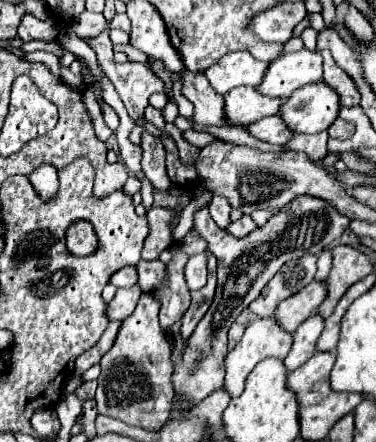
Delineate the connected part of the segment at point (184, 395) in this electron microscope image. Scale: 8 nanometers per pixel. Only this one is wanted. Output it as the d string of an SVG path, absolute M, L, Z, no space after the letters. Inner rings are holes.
M297 196L293 198L287 206L283 206L277 214L273 214L265 226L261 228L255 228L251 234L247 234L245 238L235 238L231 236L229 232L221 230L213 218L209 216L209 210L207 206L199 208L195 214L193 214L193 228L207 240L209 244L209 250L217 256L217 292L215 292L215 298L213 298L213 304L211 308L207 310L207 314L203 316L201 324L197 324L197 328L193 330L193 334L189 336L187 340L187 348L183 350L183 356L181 356L181 362L175 364L175 370L173 370L173 376L171 376L171 382L173 382L173 388L175 388L175 394L181 396L181 400L185 400L185 404L189 406L195 406L199 404L203 398L207 398L211 392L223 388L223 382L225 382L225 368L223 368L223 362L225 362L225 356L227 356L227 330L231 328L231 324L235 322L235 318L241 314L241 310L245 310L257 296L259 292L263 290L263 286L279 272L279 268L287 262L287 260L293 260L293 258L299 258L305 254L307 250L307 244L305 240L311 240L311 254L319 254L323 248L327 248L335 238L339 238L347 228L349 228L349 218L345 214L341 214L331 202L323 200L323 198L315 198L315 196ZM245 282L251 282L249 290L245 292Z

